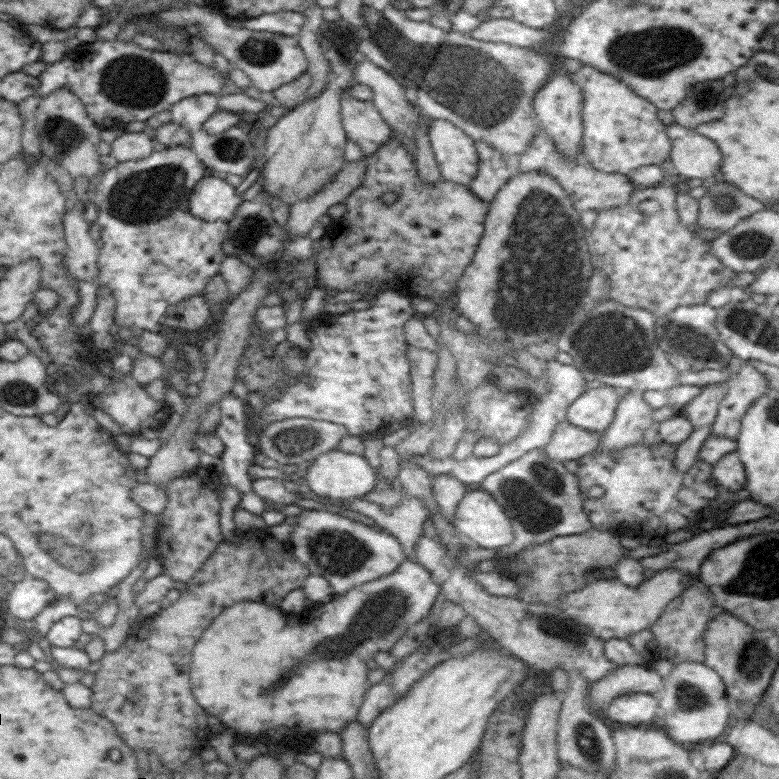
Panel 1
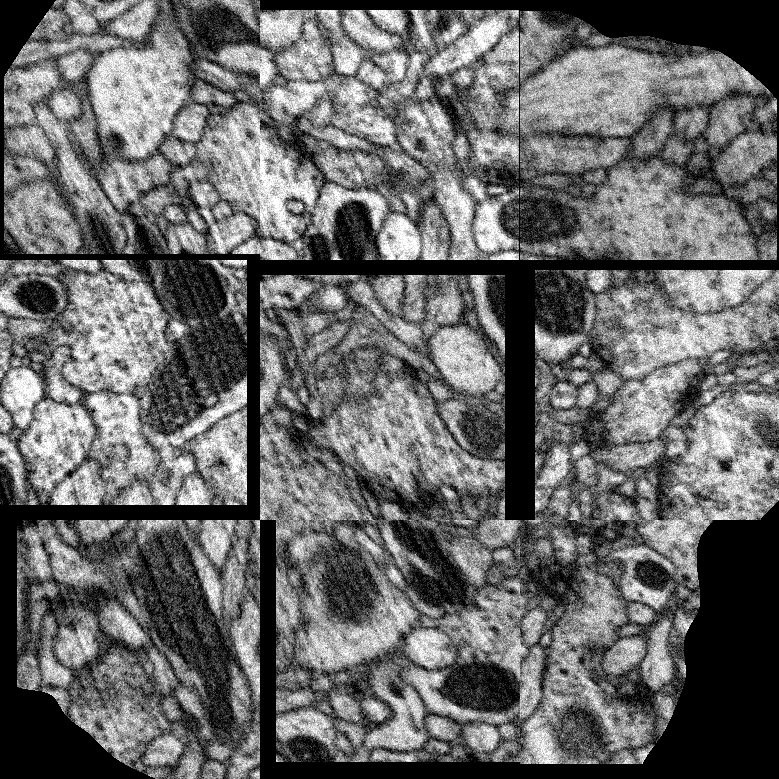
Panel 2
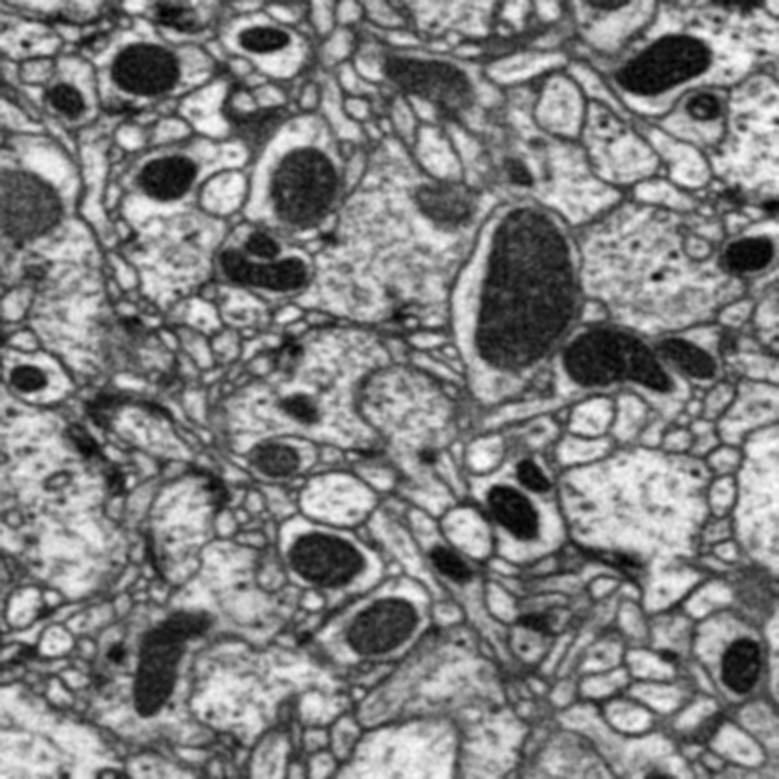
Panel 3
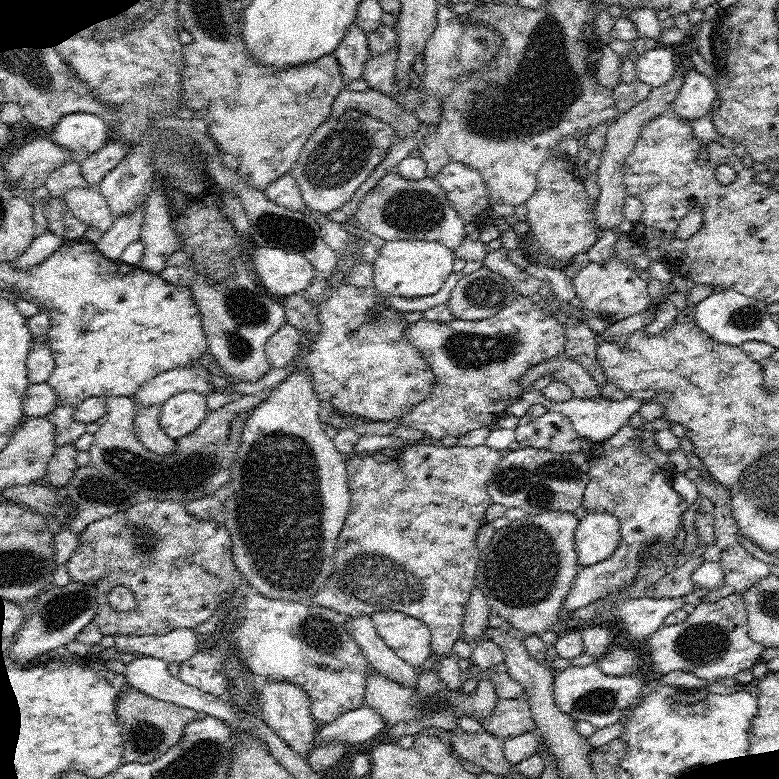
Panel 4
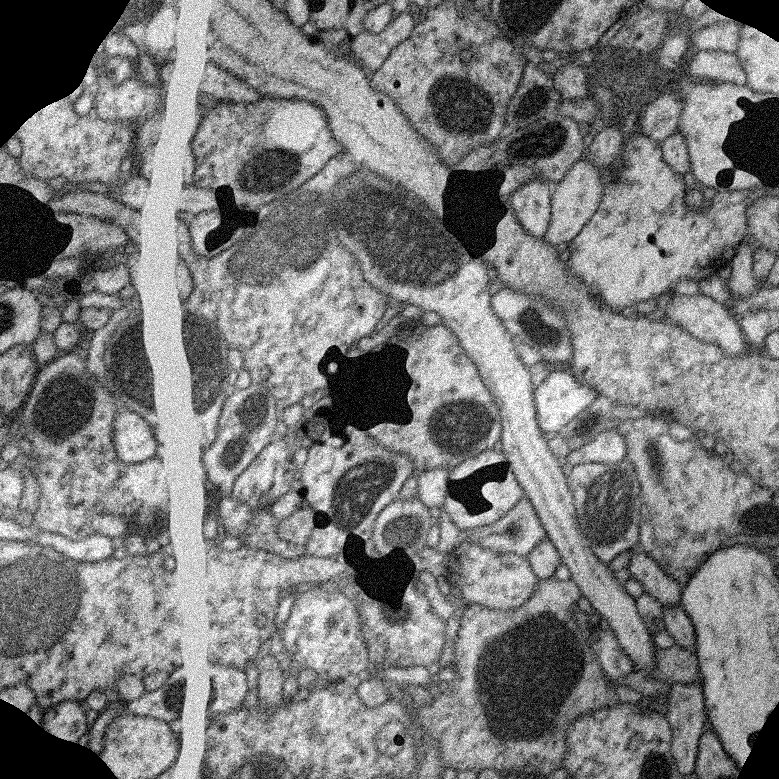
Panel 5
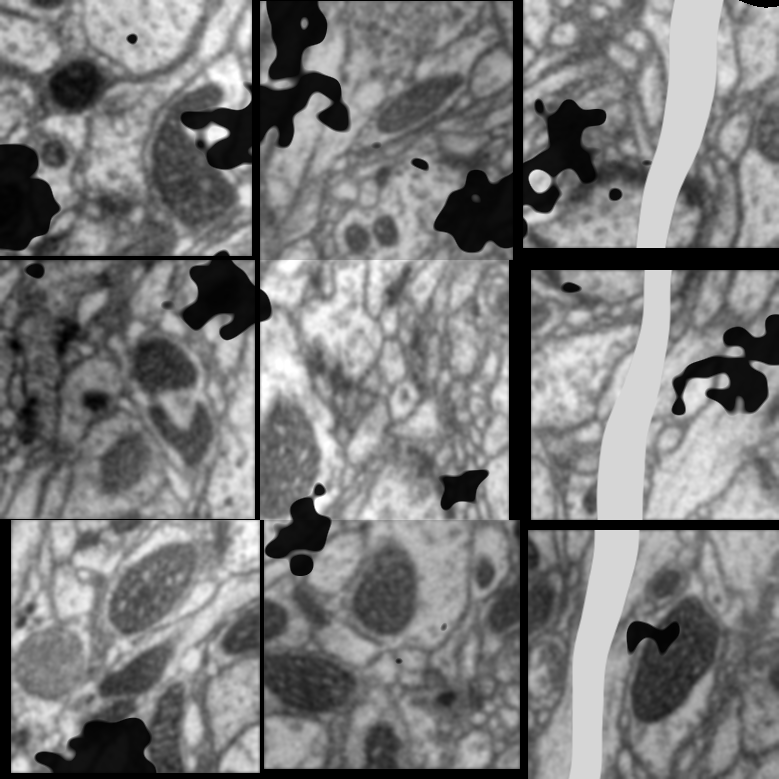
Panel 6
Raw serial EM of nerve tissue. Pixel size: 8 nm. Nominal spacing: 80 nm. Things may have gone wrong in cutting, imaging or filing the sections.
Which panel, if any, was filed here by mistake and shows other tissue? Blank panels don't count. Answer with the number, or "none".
6

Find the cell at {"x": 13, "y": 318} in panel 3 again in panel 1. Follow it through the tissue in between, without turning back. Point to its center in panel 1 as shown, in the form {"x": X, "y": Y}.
{"x": 13, "y": 294}

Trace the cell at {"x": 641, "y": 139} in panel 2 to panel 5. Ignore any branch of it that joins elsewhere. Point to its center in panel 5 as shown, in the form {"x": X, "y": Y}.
{"x": 647, "y": 571}

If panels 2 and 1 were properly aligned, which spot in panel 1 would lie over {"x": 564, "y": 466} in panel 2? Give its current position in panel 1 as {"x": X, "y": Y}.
{"x": 224, "y": 436}

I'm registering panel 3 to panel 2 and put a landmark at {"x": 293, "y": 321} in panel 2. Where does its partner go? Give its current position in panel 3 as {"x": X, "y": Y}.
{"x": 495, "y": 415}

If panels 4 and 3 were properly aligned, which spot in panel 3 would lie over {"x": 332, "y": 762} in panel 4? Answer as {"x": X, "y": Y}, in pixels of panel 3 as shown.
{"x": 532, "y": 41}

